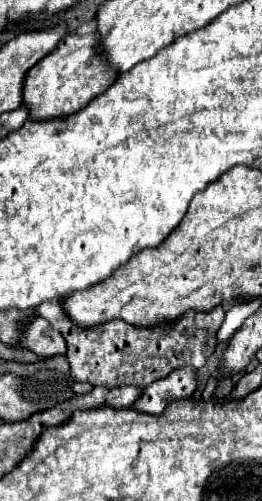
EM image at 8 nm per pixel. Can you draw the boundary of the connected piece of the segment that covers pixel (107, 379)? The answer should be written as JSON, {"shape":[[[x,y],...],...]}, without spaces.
{"shape":[[[53,299],[53,303],[41,303],[37,311],[65,337],[67,359],[75,381],[89,381],[93,387],[101,385],[107,389],[121,385],[147,387],[185,365],[201,369],[217,349],[217,331],[225,319],[223,307],[217,307],[217,311],[203,313],[188,311],[175,323],[153,327],[136,327],[119,319],[105,323],[105,327],[73,327],[73,323],[65,319],[65,311],[61,311],[63,301],[65,299]]]}

